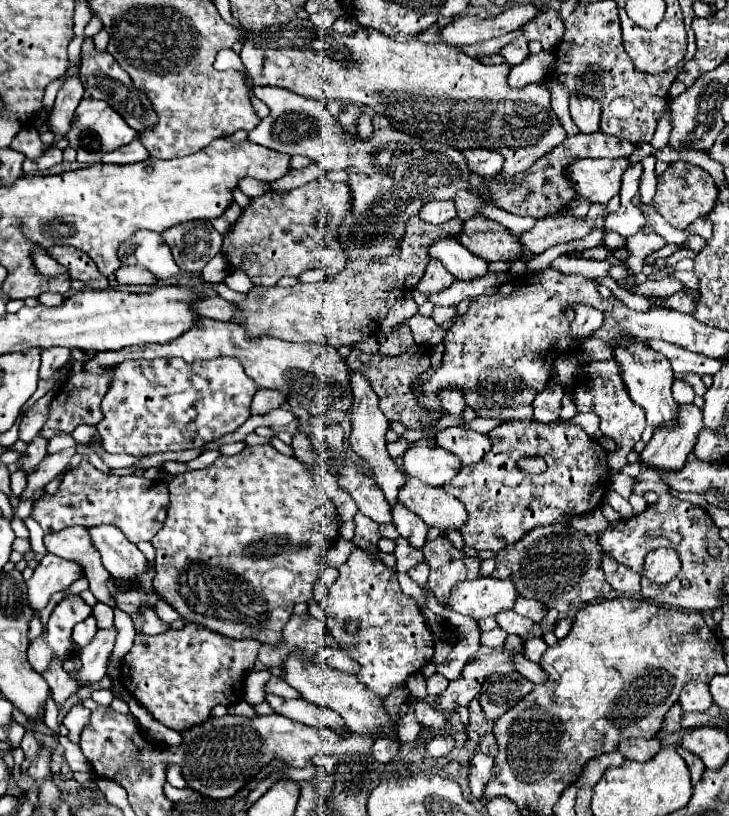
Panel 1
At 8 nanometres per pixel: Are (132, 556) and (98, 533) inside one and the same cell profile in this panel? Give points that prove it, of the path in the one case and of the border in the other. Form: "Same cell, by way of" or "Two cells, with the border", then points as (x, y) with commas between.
Same cell, by way of (108, 534)

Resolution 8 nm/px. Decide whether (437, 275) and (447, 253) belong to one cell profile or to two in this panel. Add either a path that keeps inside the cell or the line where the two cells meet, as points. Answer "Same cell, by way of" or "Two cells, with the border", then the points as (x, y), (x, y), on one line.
Two cells, with the border (430, 258), (439, 259), (442, 262), (442, 265), (444, 265), (444, 267), (453, 275), (453, 278), (455, 280)

